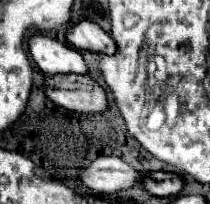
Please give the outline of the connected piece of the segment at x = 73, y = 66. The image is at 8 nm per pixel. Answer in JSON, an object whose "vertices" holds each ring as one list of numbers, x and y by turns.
{"vertices":[[34,34,28,40,28,52,36,66,44,74,86,74,86,64,80,56,78,50,60,44,58,40,44,36,44,34]]}

